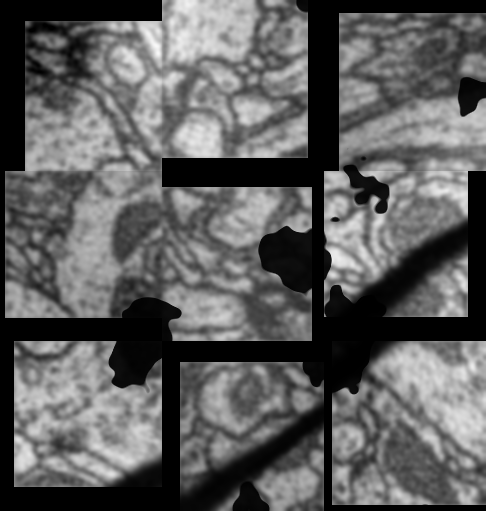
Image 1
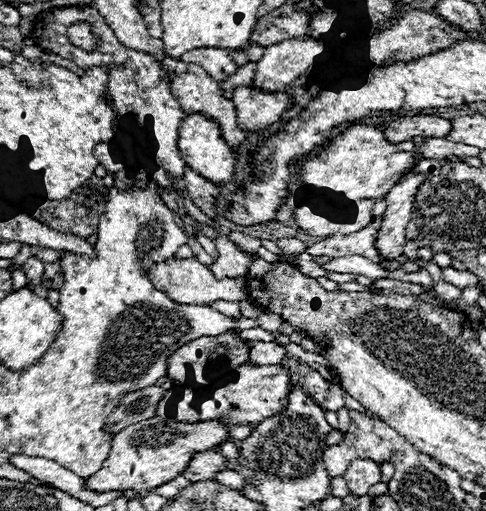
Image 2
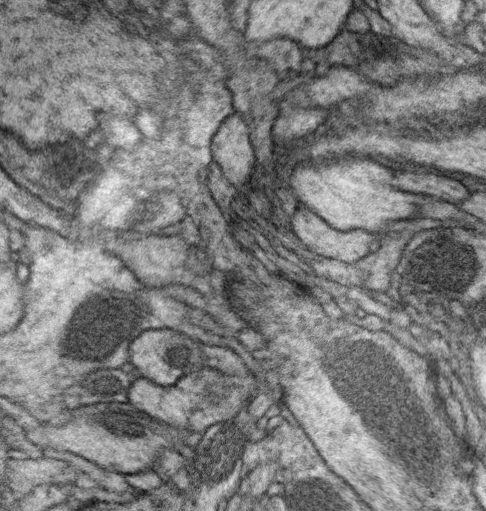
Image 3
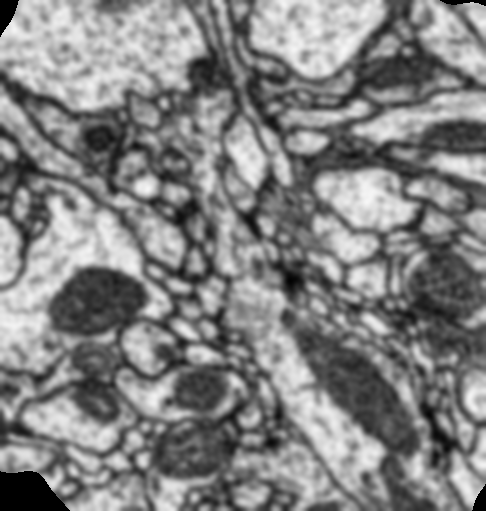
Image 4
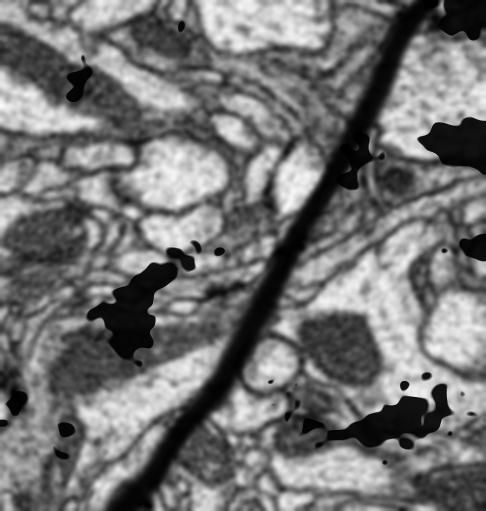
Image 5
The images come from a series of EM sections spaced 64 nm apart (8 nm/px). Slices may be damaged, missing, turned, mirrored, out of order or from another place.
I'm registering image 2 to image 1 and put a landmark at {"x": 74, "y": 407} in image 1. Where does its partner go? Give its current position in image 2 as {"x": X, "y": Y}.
{"x": 39, "y": 414}

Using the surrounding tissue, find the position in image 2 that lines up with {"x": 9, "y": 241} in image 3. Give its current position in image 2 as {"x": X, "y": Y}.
{"x": 41, "y": 273}

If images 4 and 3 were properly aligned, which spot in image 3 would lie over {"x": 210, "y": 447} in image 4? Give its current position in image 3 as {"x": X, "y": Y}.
{"x": 229, "y": 449}

